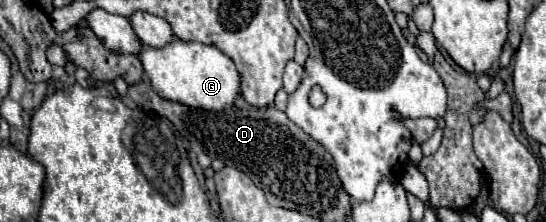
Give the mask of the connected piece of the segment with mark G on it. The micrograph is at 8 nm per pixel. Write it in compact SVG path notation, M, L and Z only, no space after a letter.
M174 39L162 49L146 45L140 51L140 61L144 65L146 75L150 77L154 91L164 99L178 101L194 109L220 111L232 107L236 97L240 95L240 73L234 61L212 45L184 43L180 39Z

